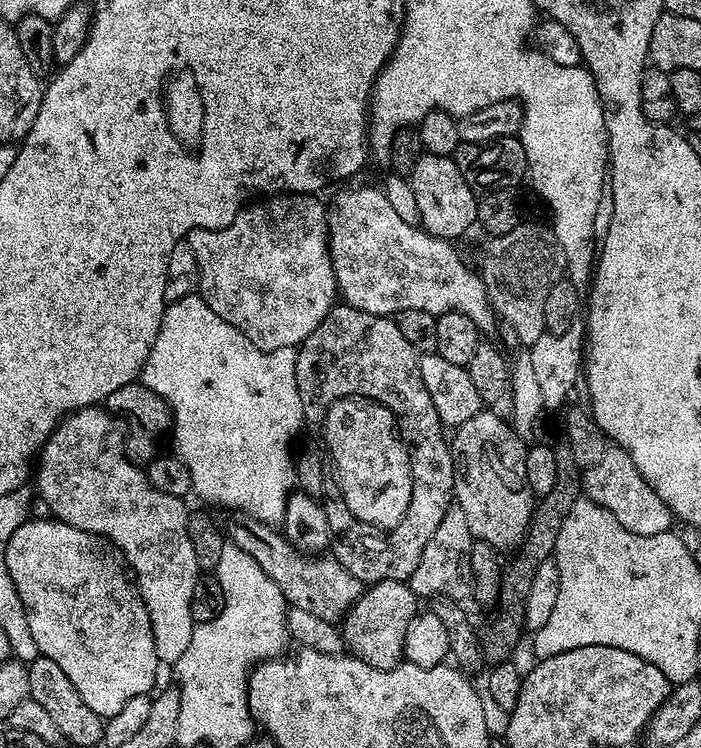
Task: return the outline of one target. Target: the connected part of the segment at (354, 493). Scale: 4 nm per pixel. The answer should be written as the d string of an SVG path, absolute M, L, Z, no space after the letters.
M348 396L344 400L336 400L323 413L324 420L324 444L327 455L332 455L330 464L336 467L336 476L340 479L339 495L346 502L350 514L362 522L366 522L373 530L391 530L404 521L406 510L410 506L412 497L412 471L410 470L410 458L408 447L400 438L396 430L396 419L392 417L385 404L379 404L376 400Z

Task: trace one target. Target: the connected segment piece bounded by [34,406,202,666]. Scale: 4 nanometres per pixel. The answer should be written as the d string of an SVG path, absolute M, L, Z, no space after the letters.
M93 406L90 408L78 408L75 412L69 412L59 424L56 425L56 429L52 431L52 437L44 443L43 448L38 453L38 467L34 472L34 484L38 489L39 499L46 502L46 506L50 506L52 516L57 520L66 522L70 526L78 526L78 530L86 530L87 532L93 532L99 536L105 536L110 543L118 549L118 551L124 555L124 559L131 571L134 573L134 583L140 590L140 597L144 600L146 610L150 614L150 626L152 627L152 633L154 634L154 650L158 654L161 665L175 666L178 662L178 658L182 658L182 653L186 650L186 645L190 642L190 634L194 627L194 623L191 616L191 599L194 595L195 582L202 575L202 571L198 562L195 560L194 545L190 542L189 531L187 530L188 515L190 508L184 505L185 501L179 496L171 496L166 494L162 490L158 490L148 480L148 473L143 467L137 466L133 461L129 460L127 455L122 454L116 449L116 444L112 440L108 440L112 436L112 423L114 423L114 417L107 407Z

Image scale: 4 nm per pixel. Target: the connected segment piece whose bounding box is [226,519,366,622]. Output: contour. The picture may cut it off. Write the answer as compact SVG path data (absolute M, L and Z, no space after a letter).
M253 519L244 523L248 524L232 524L228 530L226 528L231 543L250 554L250 558L254 558L254 562L266 570L291 607L306 610L315 617L331 622L343 621L365 590L366 585L362 581L354 578L354 574L350 574L350 570L346 570L346 566L339 564L331 554L305 554L298 551L285 538L283 531L276 529L275 532L272 529L275 527L271 523Z

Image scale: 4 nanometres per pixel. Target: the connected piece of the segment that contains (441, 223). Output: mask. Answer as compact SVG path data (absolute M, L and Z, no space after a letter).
M421 155L414 166L410 183L414 190L414 198L418 202L420 215L419 227L439 240L456 242L459 236L464 236L477 223L476 204L477 193L466 186L466 178L462 178L462 170L458 170L452 156Z

